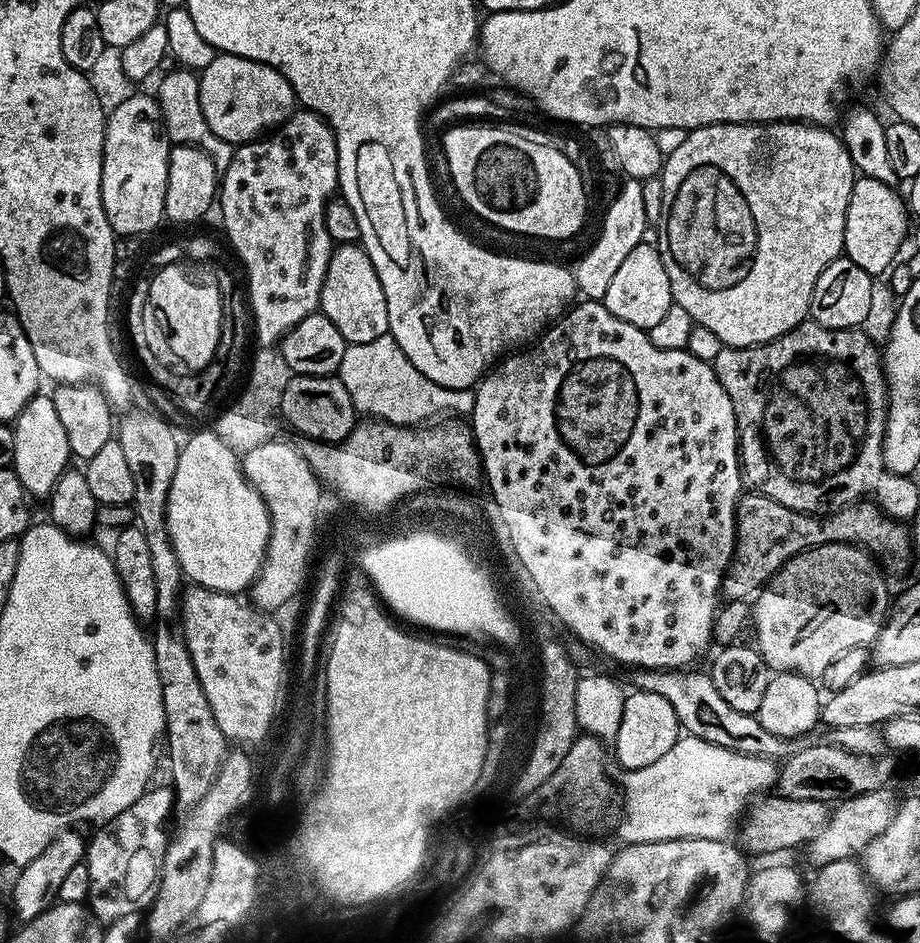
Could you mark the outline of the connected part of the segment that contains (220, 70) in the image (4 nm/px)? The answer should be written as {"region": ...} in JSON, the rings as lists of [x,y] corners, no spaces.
{"region":[[[217,54],[198,77],[202,114],[210,130],[235,146],[247,144],[250,138],[259,137],[265,130],[279,128],[298,108],[296,91],[278,70],[241,56]]]}

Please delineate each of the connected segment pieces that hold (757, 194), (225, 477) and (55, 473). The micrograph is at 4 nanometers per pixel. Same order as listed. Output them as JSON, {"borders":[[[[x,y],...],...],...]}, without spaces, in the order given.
{"borders":[[[[778,120],[775,124],[711,124],[705,128],[693,128],[688,133],[686,142],[682,142],[682,146],[678,146],[678,150],[674,150],[674,154],[670,154],[664,161],[662,175],[662,214],[666,214],[666,208],[670,204],[670,192],[674,192],[678,188],[678,182],[698,164],[716,164],[720,166],[720,170],[738,186],[738,190],[744,194],[744,198],[748,200],[748,208],[750,208],[750,218],[754,218],[758,222],[758,244],[752,244],[752,248],[748,250],[750,244],[732,244],[734,250],[742,246],[742,252],[738,252],[734,266],[730,268],[730,272],[742,272],[736,276],[736,280],[732,280],[730,284],[726,284],[726,278],[704,278],[702,274],[696,274],[690,266],[686,266],[674,252],[676,244],[658,244],[660,249],[660,257],[662,258],[662,266],[666,266],[666,278],[670,278],[670,290],[672,291],[672,299],[678,306],[682,306],[682,310],[686,310],[686,314],[690,314],[690,318],[699,327],[706,330],[714,330],[714,334],[718,334],[718,338],[725,346],[729,348],[752,348],[756,344],[765,344],[774,338],[778,338],[782,334],[786,334],[790,330],[794,330],[798,325],[805,323],[806,317],[809,315],[812,306],[812,295],[814,294],[814,286],[818,282],[818,278],[822,274],[822,270],[826,270],[826,266],[830,266],[830,262],[841,259],[844,250],[844,231],[846,230],[846,210],[848,209],[848,199],[852,193],[854,182],[858,178],[856,167],[852,164],[850,154],[846,150],[843,140],[833,131],[831,127],[821,126],[811,122],[801,122],[799,120]]],[[[215,430],[196,432],[183,441],[178,466],[170,482],[170,498],[166,510],[170,542],[174,542],[174,554],[182,566],[185,577],[193,585],[209,588],[215,592],[244,594],[252,587],[260,568],[270,538],[270,514],[266,502],[244,477],[242,460],[234,450],[226,446]]],[[[37,394],[32,397],[32,401],[16,415],[12,430],[14,462],[11,467],[18,474],[22,486],[26,486],[29,497],[32,498],[37,498],[36,496],[47,498],[52,495],[58,478],[63,472],[68,471],[72,456],[65,427],[62,426],[61,419],[58,418],[52,396],[44,395]]]]}

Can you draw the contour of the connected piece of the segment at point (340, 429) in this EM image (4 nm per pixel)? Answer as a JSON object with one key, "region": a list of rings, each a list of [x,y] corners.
{"region":[[[293,375],[282,394],[279,415],[283,423],[289,424],[301,437],[319,440],[325,444],[339,444],[352,433],[358,423],[358,413],[346,386],[335,375],[298,376]]]}

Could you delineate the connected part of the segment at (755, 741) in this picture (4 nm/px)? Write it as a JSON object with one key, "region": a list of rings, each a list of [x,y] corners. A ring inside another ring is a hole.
{"region":[[[638,668],[635,669],[635,687],[642,692],[662,694],[674,706],[674,714],[678,718],[681,729],[687,735],[696,736],[706,742],[716,743],[720,747],[744,755],[764,756],[775,762],[784,762],[798,754],[806,745],[805,737],[784,738],[770,734],[759,722],[756,714],[734,710],[722,694],[714,686],[711,675],[707,671],[673,670],[670,668]]]}

